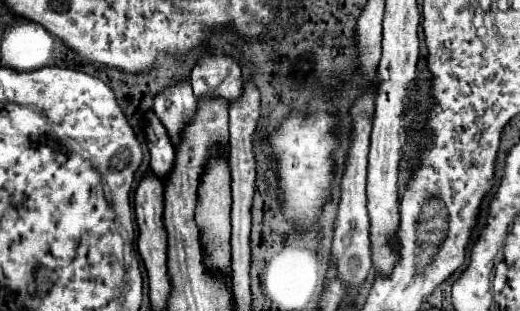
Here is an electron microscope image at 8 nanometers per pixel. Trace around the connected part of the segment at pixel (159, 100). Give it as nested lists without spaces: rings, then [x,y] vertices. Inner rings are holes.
[[[189,79],[177,81],[161,89],[153,97],[153,109],[157,117],[161,119],[161,123],[165,123],[171,141],[177,139],[175,135],[177,131],[181,131],[181,123],[189,119],[189,111],[193,111],[193,103],[195,103],[195,97],[193,97]]]

